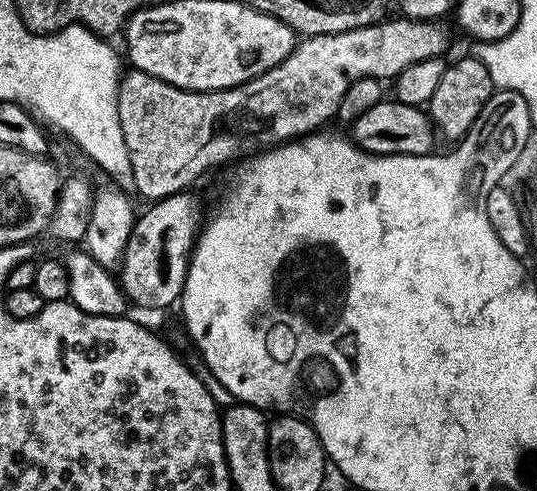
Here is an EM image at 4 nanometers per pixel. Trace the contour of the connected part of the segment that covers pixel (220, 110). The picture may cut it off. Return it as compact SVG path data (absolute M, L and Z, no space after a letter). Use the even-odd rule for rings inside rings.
M386 17L380 23L372 23L366 27L359 29L347 29L343 33L331 33L330 35L310 35L302 38L296 44L293 52L286 57L281 64L275 65L273 68L267 69L266 72L259 76L255 76L246 83L235 85L233 88L223 88L218 91L188 91L185 88L177 88L167 81L160 80L159 77L149 76L145 72L137 68L130 68L122 74L120 88L117 90L117 108L119 109L120 128L123 129L124 141L127 144L128 159L131 161L132 172L135 178L136 194L142 195L145 201L156 201L165 199L168 195L180 195L190 190L189 186L196 181L200 175L208 173L212 167L219 167L228 159L232 161L240 160L242 157L248 157L254 153L260 152L262 149L276 147L282 143L287 143L295 139L301 138L302 135L312 135L314 131L324 128L325 123L334 114L335 116L341 110L341 104L345 101L345 94L351 89L351 85L360 79L380 79L382 81L396 80L399 73L403 73L407 69L411 69L411 65L415 65L419 61L427 61L428 59L436 59L444 56L445 50L449 47L449 31L437 21L427 19L407 19L404 17Z

